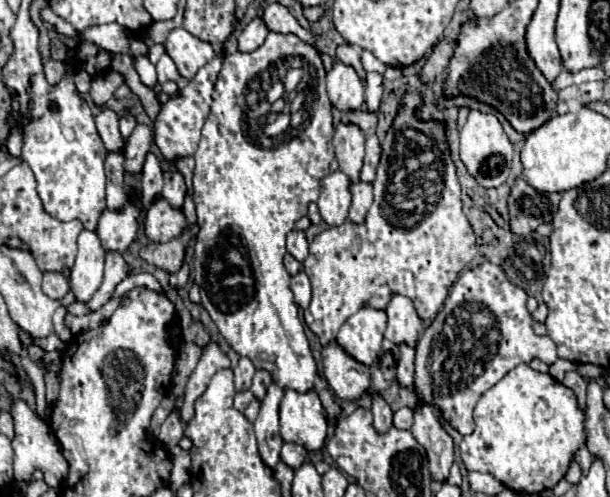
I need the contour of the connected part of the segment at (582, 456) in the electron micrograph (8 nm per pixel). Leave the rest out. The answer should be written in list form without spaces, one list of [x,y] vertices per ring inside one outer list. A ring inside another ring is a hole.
[[[582,445],[582,447],[576,451],[574,461],[578,461],[578,463],[580,463],[580,467],[582,467],[582,471],[584,471],[584,473],[590,469],[590,463],[592,463],[592,453],[586,449],[586,445]]]

